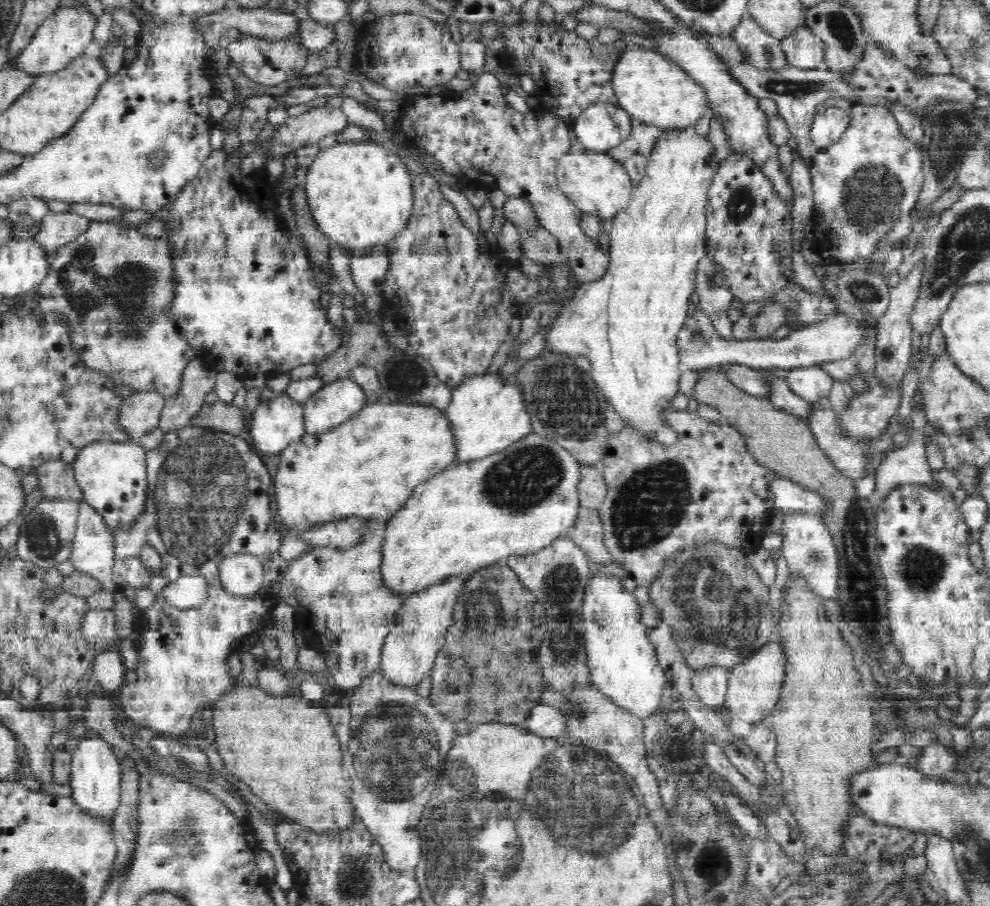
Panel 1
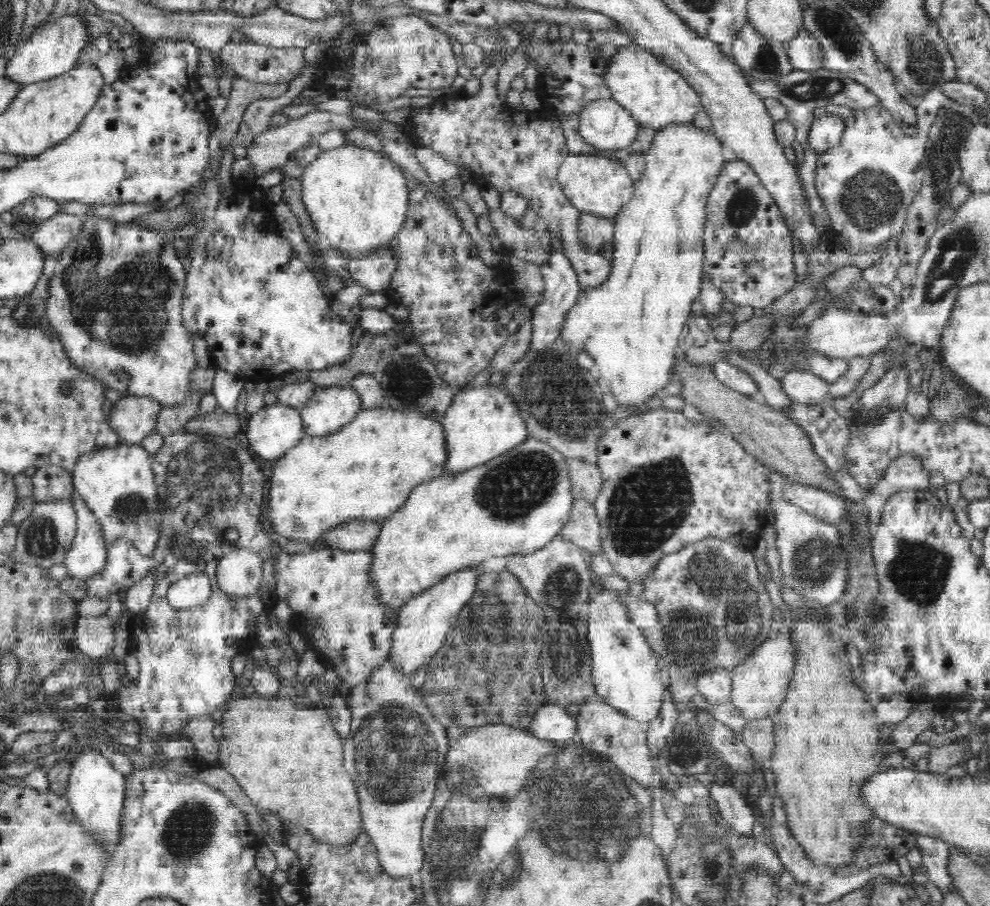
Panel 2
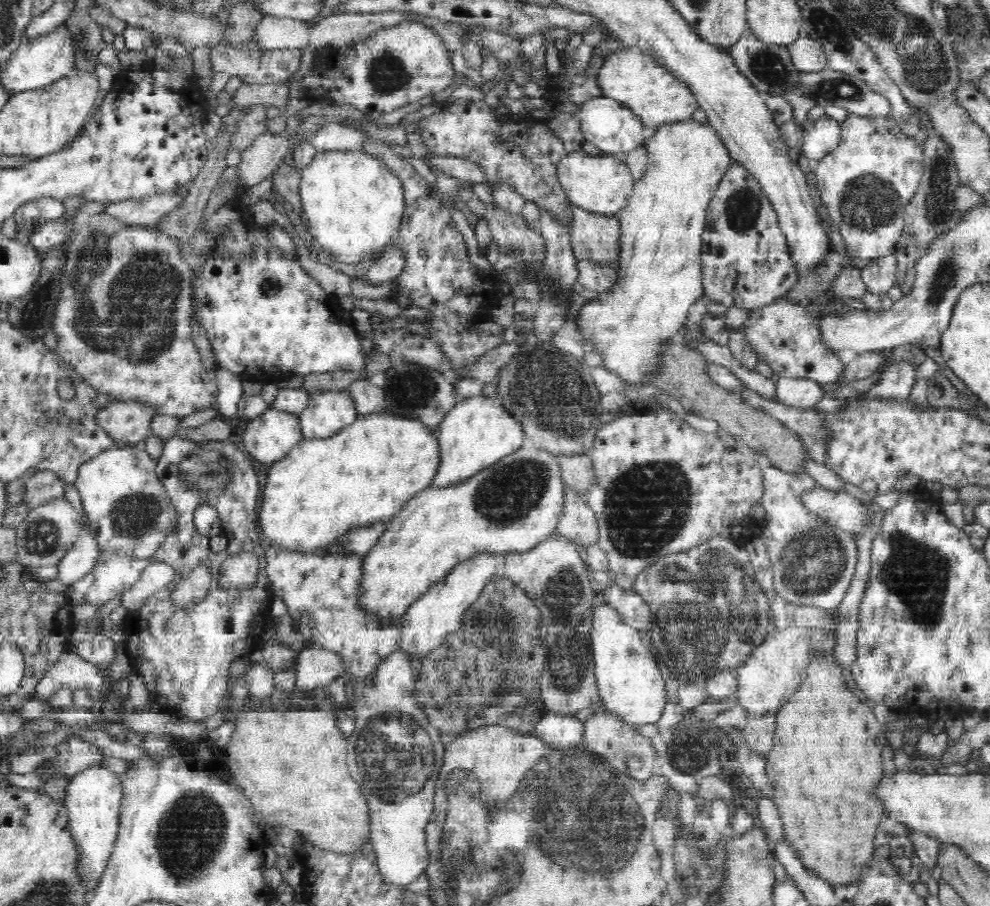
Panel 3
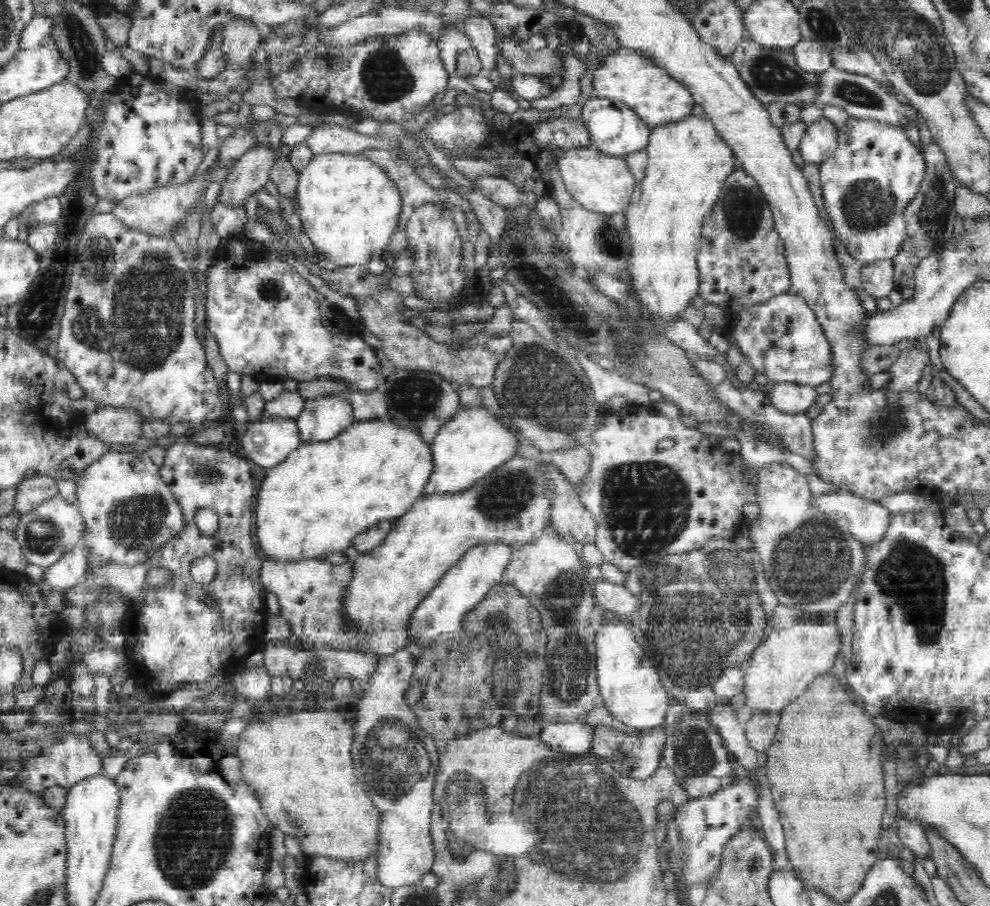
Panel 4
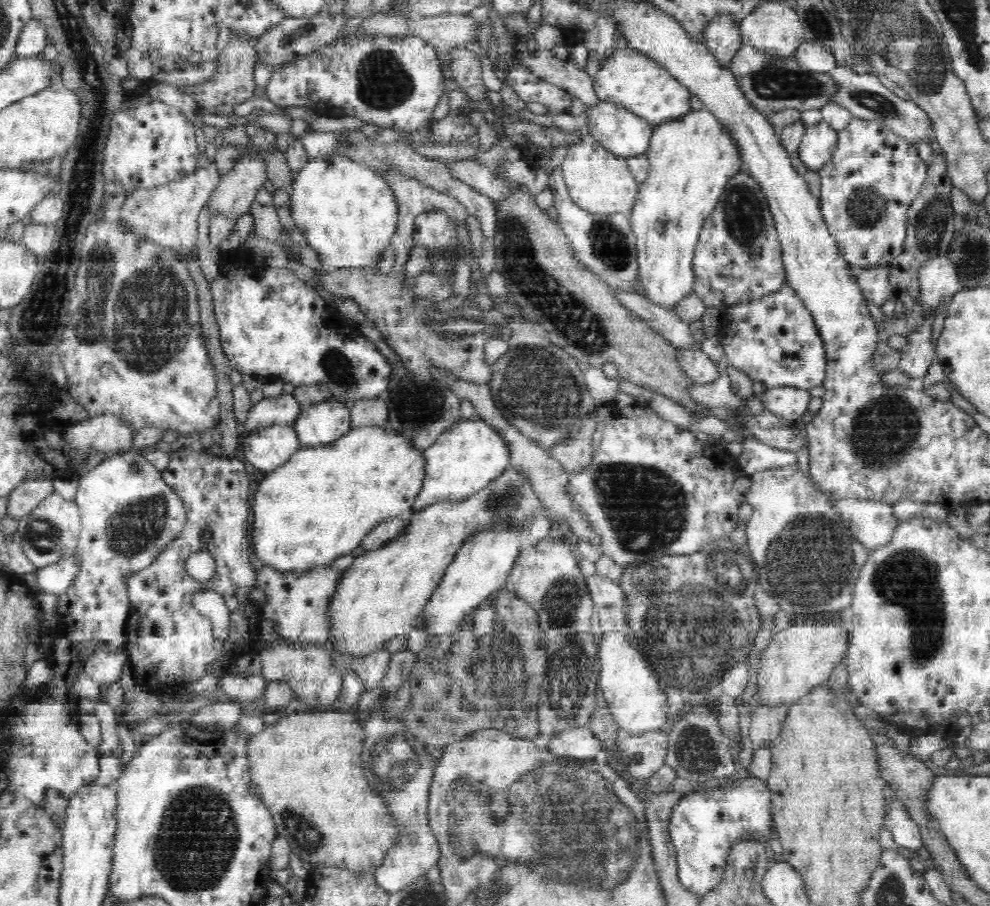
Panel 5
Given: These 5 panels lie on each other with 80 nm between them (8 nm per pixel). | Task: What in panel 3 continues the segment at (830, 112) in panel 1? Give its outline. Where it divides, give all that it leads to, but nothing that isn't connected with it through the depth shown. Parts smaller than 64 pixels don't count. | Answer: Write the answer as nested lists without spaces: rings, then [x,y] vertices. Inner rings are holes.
[[[828,116],[820,117],[812,122],[803,134],[803,154],[817,162],[840,146],[841,134],[841,122]]]

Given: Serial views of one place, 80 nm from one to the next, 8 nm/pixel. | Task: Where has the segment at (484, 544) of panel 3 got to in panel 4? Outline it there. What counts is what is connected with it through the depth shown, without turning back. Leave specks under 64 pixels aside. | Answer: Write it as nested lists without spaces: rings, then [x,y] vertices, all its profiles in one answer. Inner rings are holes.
[[[517,453],[465,490],[422,494],[402,516],[393,520],[392,528],[380,546],[354,557],[354,578],[345,598],[347,616],[353,618],[362,631],[378,631],[382,628],[405,631],[414,606],[470,549],[480,545],[504,545],[512,549],[512,546],[523,547],[536,541],[551,522],[553,502],[558,494],[551,468],[547,453],[538,456]]]

